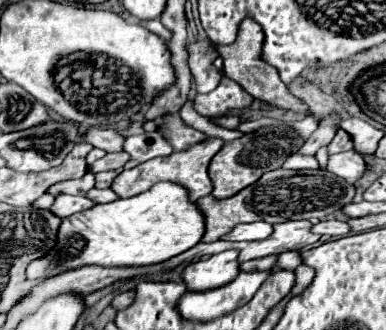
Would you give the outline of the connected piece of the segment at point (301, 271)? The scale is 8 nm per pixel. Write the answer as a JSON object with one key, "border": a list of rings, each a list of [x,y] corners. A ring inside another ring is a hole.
{"border":[[[298,265],[298,267],[294,269],[294,275],[296,275],[296,283],[294,283],[294,285],[300,285],[300,289],[298,289],[298,293],[300,293],[300,291],[306,289],[306,285],[310,283],[308,279],[314,277],[314,271],[312,271],[310,267],[306,267],[306,265]]]}

